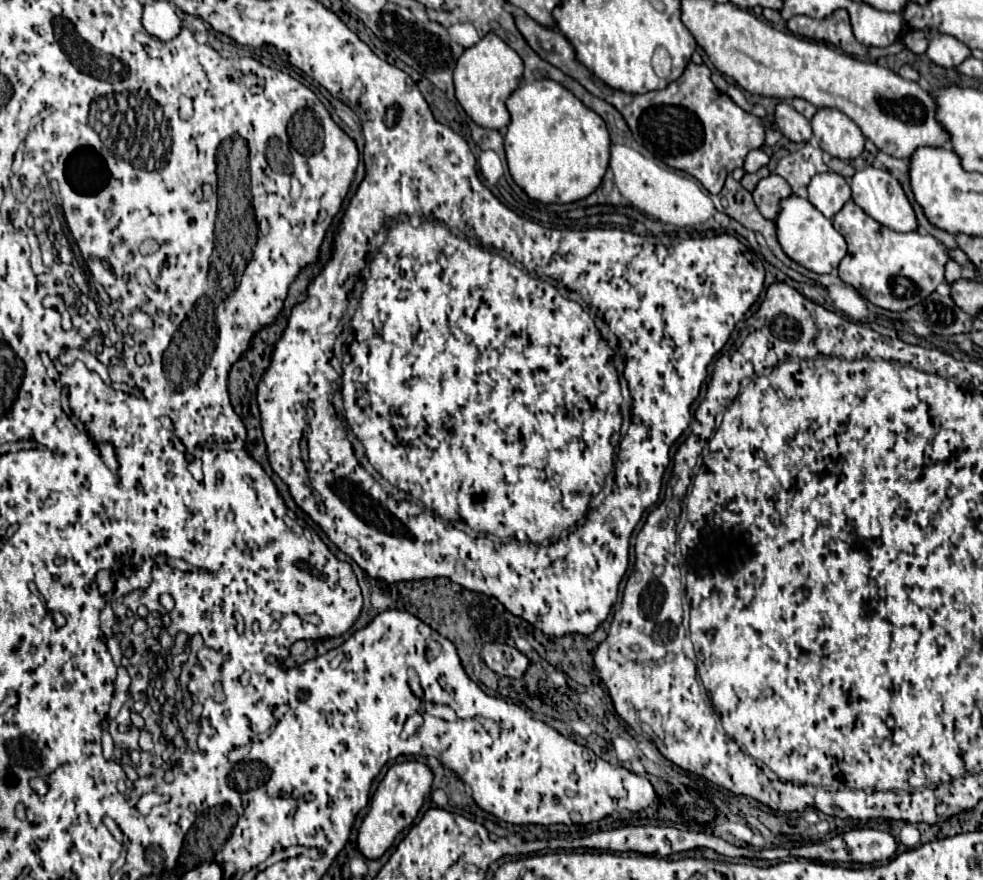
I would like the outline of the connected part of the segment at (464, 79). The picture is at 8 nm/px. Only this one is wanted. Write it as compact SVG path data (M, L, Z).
M488 32L478 44L464 50L454 68L454 88L456 98L464 112L482 128L504 128L510 124L510 112L506 108L508 96L518 88L522 80L524 64L520 56L502 42L496 34Z

